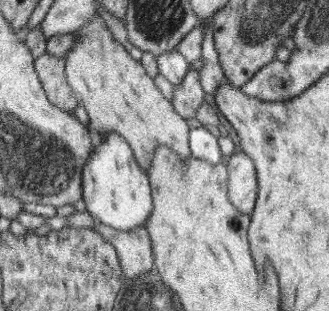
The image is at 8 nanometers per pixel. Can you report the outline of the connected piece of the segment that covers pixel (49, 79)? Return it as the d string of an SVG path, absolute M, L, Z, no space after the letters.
M46 51L35 59L35 67L48 99L57 107L73 114L80 100L68 83L65 56L54 56Z

